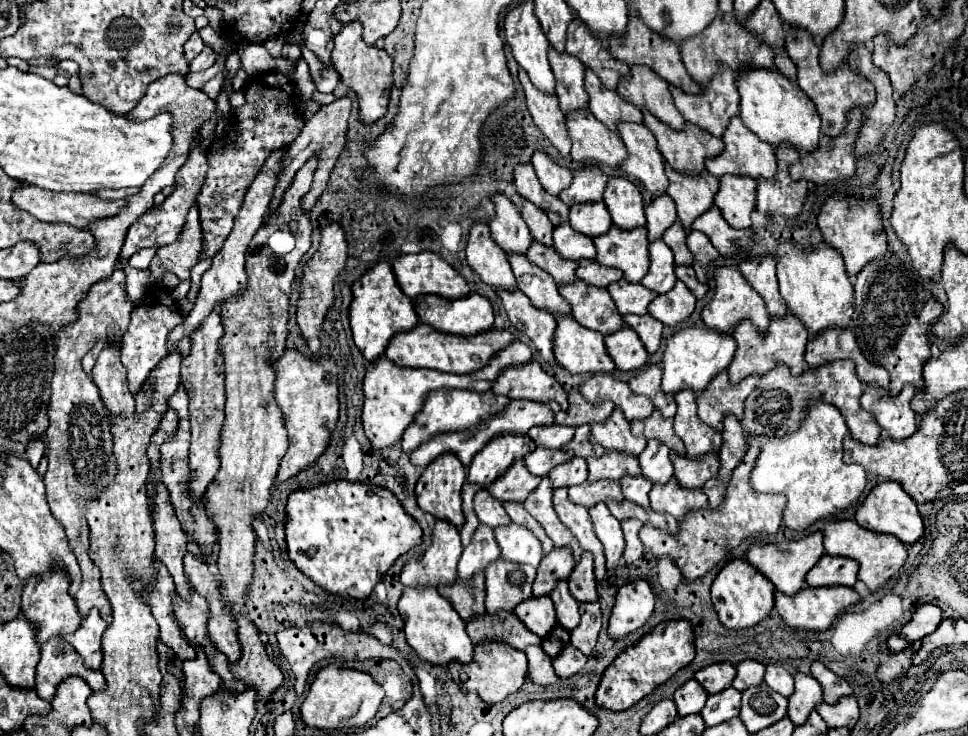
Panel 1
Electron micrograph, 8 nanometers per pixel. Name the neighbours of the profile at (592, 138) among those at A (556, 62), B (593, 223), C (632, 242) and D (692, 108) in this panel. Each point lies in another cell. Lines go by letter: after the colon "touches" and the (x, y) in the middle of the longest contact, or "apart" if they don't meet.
A: touches (577, 111)
B: apart
C: apart
D: apart

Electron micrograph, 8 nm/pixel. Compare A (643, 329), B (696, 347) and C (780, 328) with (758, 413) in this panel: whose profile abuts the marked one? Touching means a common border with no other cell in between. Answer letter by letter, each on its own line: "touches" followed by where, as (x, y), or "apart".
A: apart
B: apart
C: touches (788, 367)

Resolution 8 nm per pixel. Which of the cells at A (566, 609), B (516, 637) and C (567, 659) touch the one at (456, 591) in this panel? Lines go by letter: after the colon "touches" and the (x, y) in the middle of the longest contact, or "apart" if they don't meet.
A: apart
B: touches (476, 616)
C: apart

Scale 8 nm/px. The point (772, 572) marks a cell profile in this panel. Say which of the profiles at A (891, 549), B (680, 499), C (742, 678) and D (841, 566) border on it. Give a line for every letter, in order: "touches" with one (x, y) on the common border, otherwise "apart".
A: touches (822, 542)
B: apart
C: apart
D: touches (811, 568)

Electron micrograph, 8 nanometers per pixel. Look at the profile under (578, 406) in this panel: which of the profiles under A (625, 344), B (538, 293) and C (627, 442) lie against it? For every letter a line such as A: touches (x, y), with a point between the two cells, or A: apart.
A: apart
B: apart
C: touches (606, 420)

